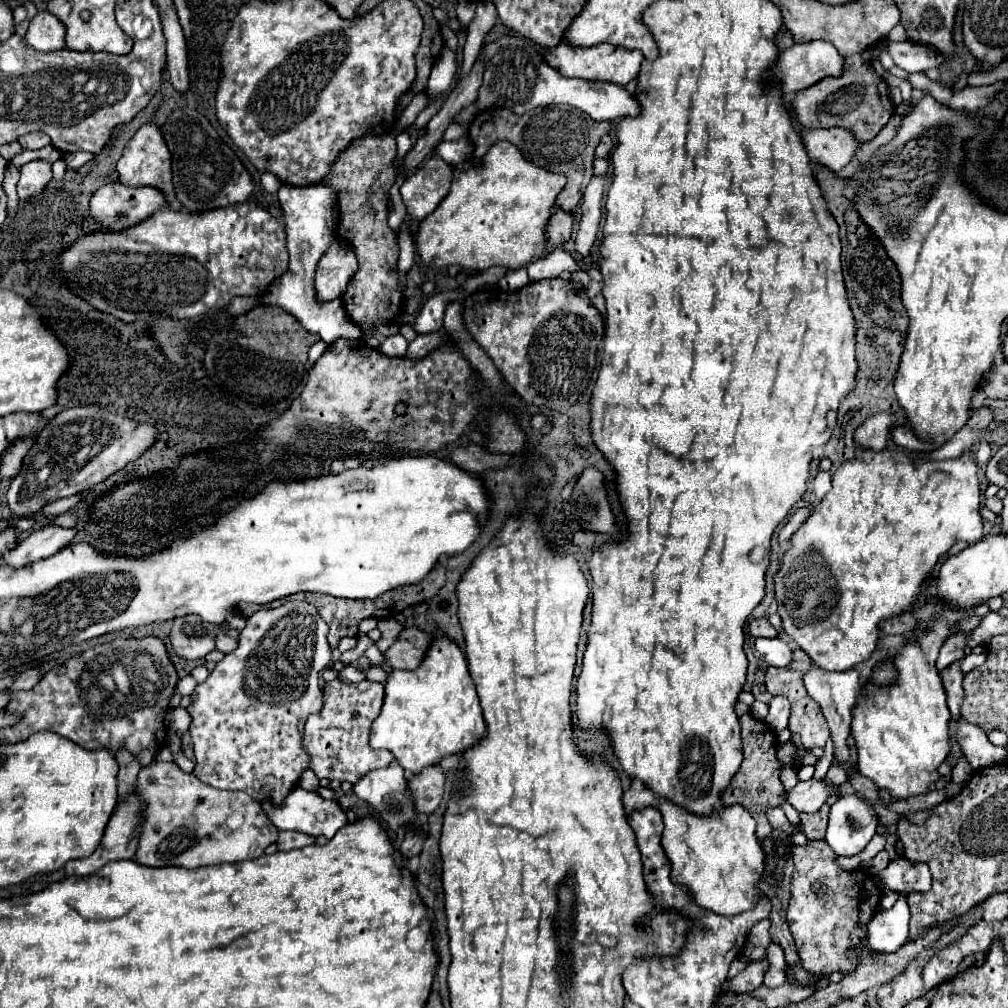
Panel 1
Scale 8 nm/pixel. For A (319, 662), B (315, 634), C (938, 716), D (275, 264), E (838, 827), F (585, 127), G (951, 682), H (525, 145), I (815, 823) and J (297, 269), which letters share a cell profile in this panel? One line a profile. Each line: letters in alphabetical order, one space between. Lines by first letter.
A B
C
D
E
F H
G
I
J

